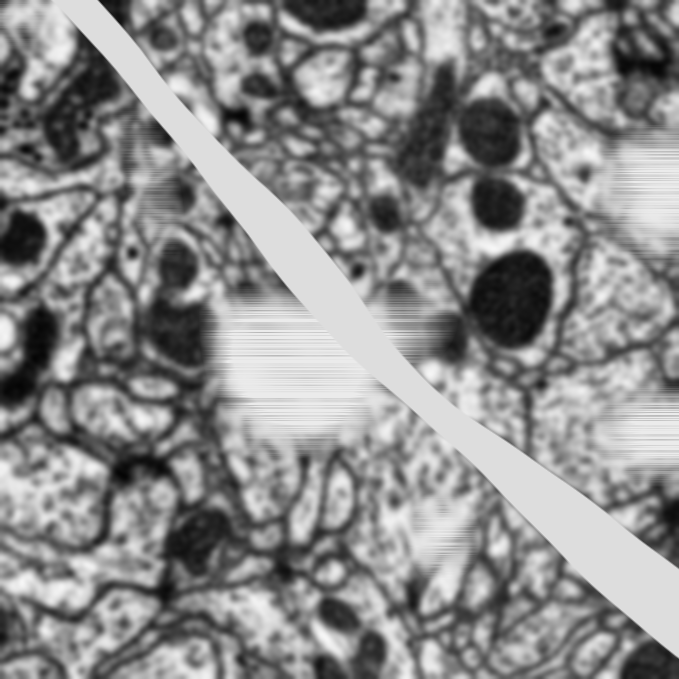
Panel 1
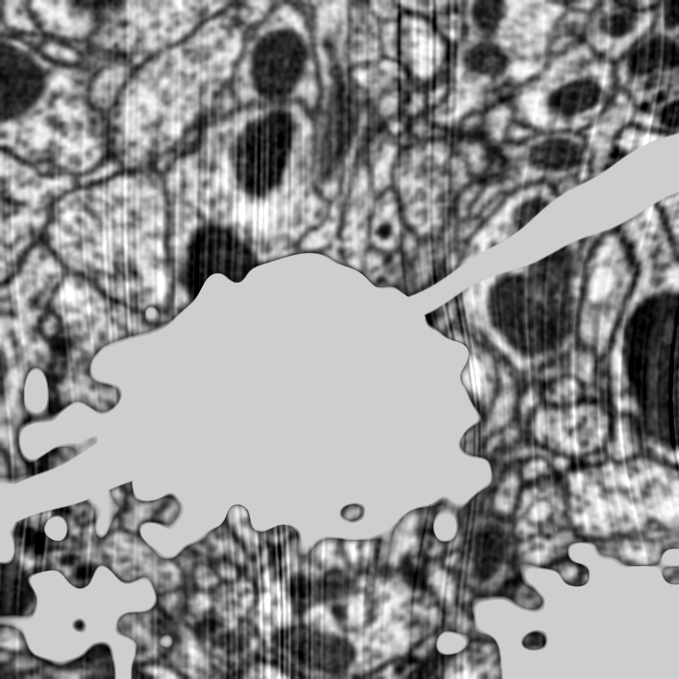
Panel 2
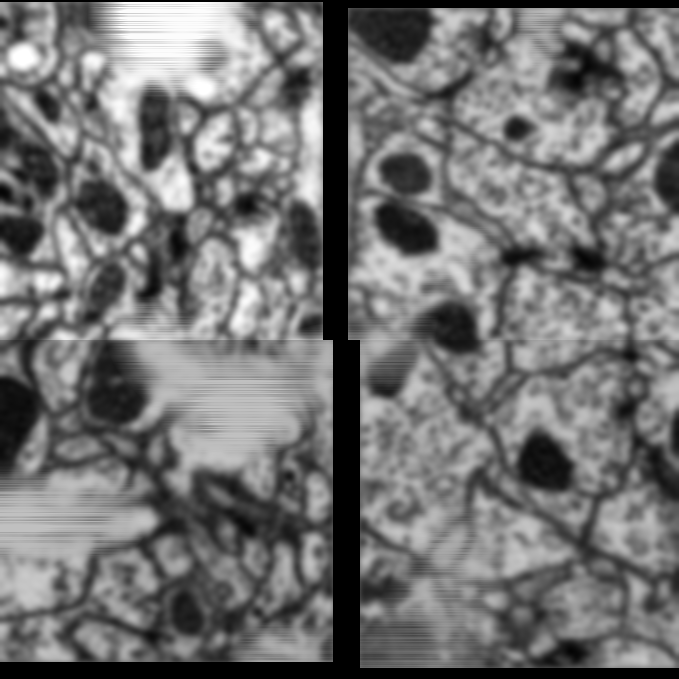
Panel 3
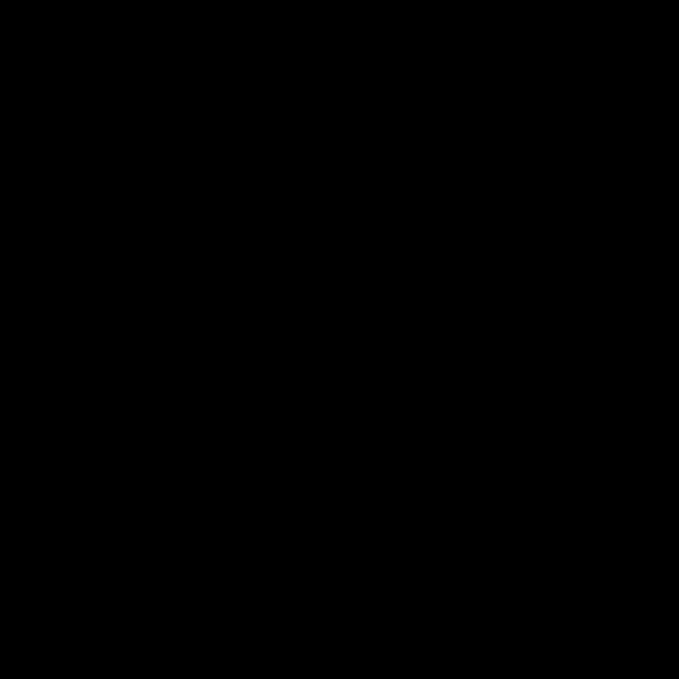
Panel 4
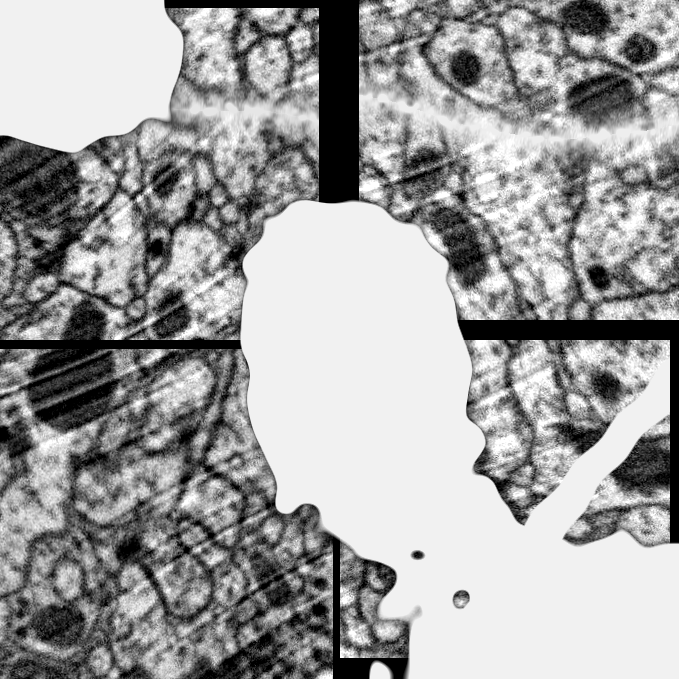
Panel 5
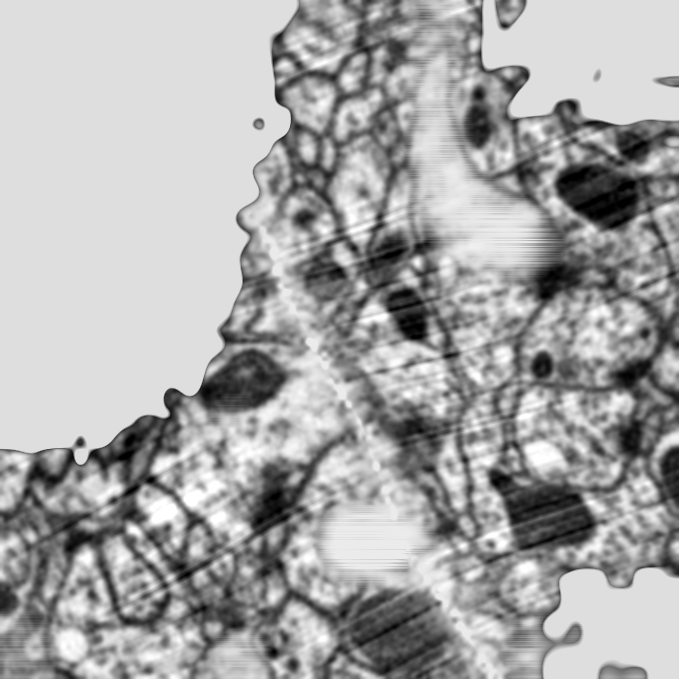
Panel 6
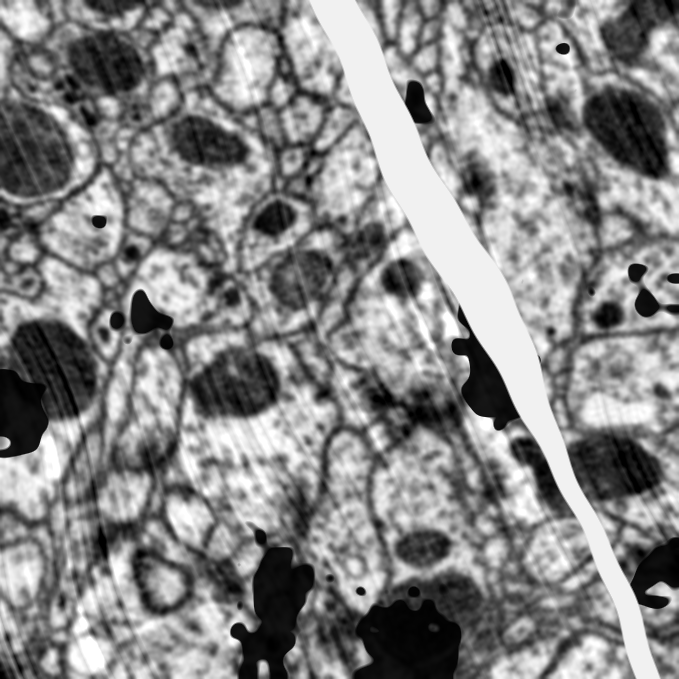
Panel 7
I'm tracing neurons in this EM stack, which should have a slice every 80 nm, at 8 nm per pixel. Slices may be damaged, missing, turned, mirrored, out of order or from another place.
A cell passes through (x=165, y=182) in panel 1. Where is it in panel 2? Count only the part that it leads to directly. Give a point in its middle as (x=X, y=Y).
(x=552, y=156)

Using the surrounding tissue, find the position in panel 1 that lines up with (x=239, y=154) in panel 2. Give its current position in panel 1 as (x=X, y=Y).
(x=515, y=205)

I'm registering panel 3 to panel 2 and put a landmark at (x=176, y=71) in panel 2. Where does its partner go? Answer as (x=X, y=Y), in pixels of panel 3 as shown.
(x=516, y=179)

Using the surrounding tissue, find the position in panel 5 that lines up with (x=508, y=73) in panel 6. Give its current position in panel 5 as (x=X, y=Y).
(x=494, y=14)

